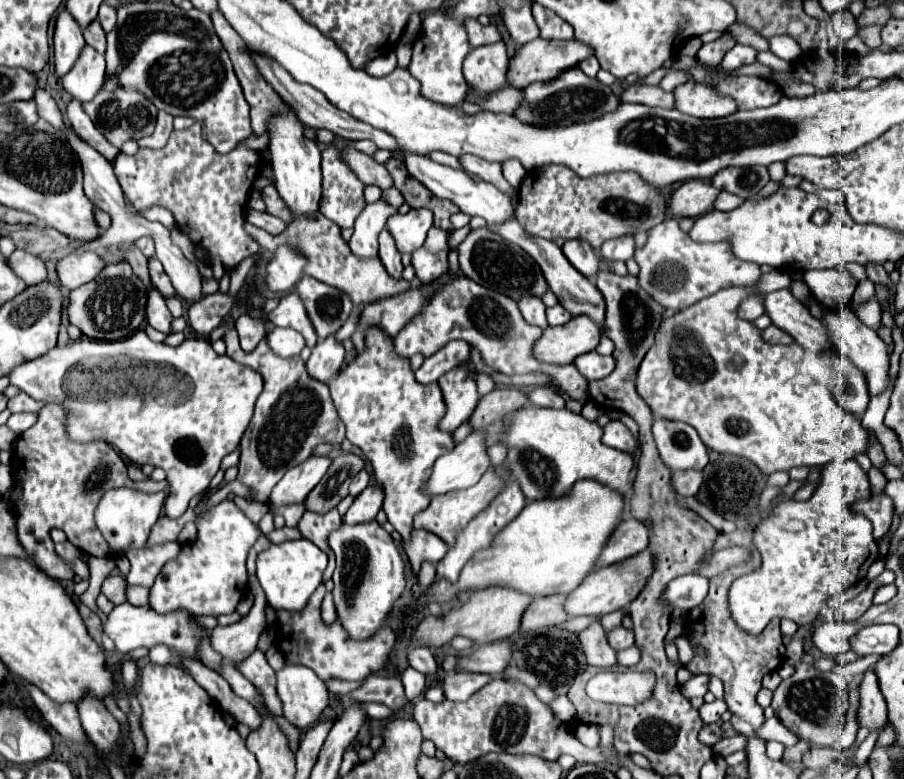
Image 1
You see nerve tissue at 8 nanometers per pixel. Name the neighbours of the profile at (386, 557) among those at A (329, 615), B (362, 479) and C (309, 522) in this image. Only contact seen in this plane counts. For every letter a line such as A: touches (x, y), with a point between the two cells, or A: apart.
A: touches (333, 605)
B: apart
C: touches (330, 533)

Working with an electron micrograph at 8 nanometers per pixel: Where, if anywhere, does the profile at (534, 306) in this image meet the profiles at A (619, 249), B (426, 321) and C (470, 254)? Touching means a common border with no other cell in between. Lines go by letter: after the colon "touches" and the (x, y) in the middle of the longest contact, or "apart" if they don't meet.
A: apart
B: touches (526, 320)
C: touches (529, 295)

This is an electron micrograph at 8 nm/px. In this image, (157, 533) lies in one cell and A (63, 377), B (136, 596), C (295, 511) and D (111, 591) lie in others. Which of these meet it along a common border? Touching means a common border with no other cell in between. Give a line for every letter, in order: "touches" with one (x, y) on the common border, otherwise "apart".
A: touches (177, 516)
B: apart
C: apart
D: apart

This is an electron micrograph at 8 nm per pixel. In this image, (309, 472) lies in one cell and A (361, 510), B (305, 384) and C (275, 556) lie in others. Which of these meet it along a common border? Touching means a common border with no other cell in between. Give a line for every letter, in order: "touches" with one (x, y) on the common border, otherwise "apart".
A: apart
B: touches (284, 474)
C: apart

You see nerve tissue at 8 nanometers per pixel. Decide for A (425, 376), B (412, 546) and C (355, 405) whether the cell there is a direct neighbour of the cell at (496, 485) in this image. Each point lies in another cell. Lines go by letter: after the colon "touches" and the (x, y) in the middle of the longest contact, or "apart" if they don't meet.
A: apart
B: touches (435, 535)
C: touches (419, 512)

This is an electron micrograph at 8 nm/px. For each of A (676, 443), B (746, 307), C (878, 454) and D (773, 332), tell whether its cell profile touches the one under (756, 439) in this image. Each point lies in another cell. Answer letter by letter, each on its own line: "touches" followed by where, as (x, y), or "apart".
A: touches (690, 426)
B: touches (736, 309)
C: touches (868, 441)
D: touches (773, 343)

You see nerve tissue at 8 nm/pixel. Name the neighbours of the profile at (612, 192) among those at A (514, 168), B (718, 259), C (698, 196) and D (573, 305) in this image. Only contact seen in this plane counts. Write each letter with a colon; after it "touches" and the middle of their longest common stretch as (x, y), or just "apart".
A: touches (521, 180)
B: touches (657, 224)
C: touches (667, 206)
D: touches (532, 234)

